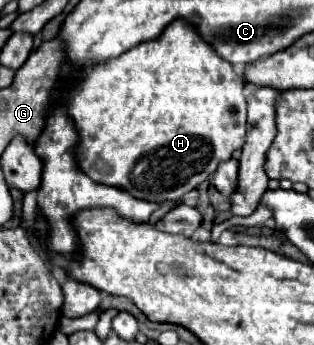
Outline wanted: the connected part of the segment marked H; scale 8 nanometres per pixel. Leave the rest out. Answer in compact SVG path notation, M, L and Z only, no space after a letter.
M174 20L164 34L158 40L150 40L144 44L138 44L136 48L130 48L128 52L120 54L120 58L110 58L108 62L96 64L94 68L90 68L84 74L82 84L74 90L70 102L68 102L68 116L72 118L76 132L78 132L78 150L76 150L76 164L78 168L88 174L88 178L92 178L98 184L106 184L106 186L114 186L120 190L126 190L128 194L132 194L138 200L146 200L146 202L156 202L162 204L166 200L178 200L182 198L186 192L194 190L196 186L200 186L204 180L208 180L220 162L228 160L232 156L234 150L242 148L244 144L244 134L246 134L246 98L244 98L244 82L242 78L234 72L232 64L222 60L216 50L206 44L200 34L186 24L184 20Z

